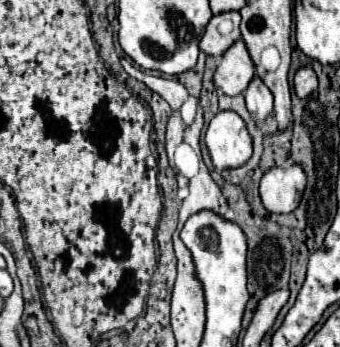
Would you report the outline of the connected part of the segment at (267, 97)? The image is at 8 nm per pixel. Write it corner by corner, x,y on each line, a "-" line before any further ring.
257,76
251,80
251,84
245,90
245,102
249,112
255,116
259,124
263,124
273,114
273,94
265,86
265,82

